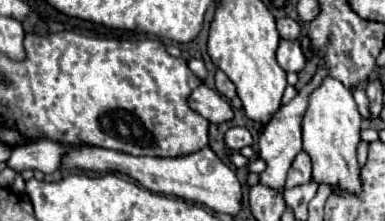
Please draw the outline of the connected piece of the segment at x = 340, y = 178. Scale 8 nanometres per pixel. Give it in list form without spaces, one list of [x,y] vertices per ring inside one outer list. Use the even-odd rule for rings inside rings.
[[[327,76],[309,94],[309,106],[301,120],[303,130],[303,150],[309,154],[313,164],[313,180],[335,184],[347,192],[359,192],[359,164],[357,164],[357,144],[361,140],[361,114],[351,96],[339,80]]]

